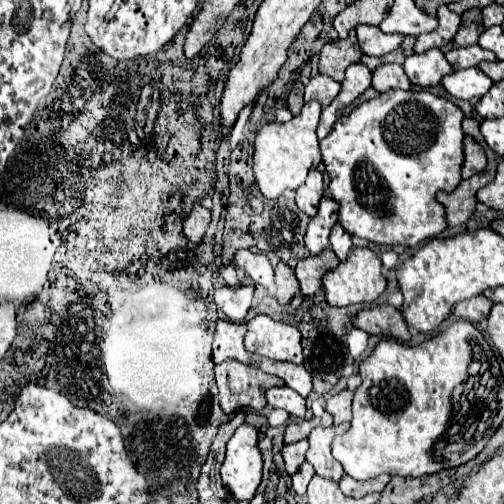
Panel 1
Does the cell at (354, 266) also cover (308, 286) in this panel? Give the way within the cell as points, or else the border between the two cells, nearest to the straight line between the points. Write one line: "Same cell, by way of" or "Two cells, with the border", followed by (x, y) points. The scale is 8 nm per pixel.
Two cells, with the border (323, 291), (323, 277), (328, 272), (331, 272), (334, 268), (337, 268), (338, 264), (340, 264), (341, 261)

